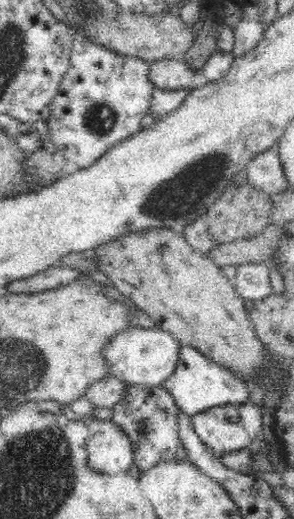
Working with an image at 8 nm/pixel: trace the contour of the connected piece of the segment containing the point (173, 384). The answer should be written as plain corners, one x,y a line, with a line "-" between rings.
180,346
176,369
162,386
172,394
178,409
190,417
213,407
244,403
250,395
250,384
246,383
242,376
238,376
238,373
210,360
194,346

